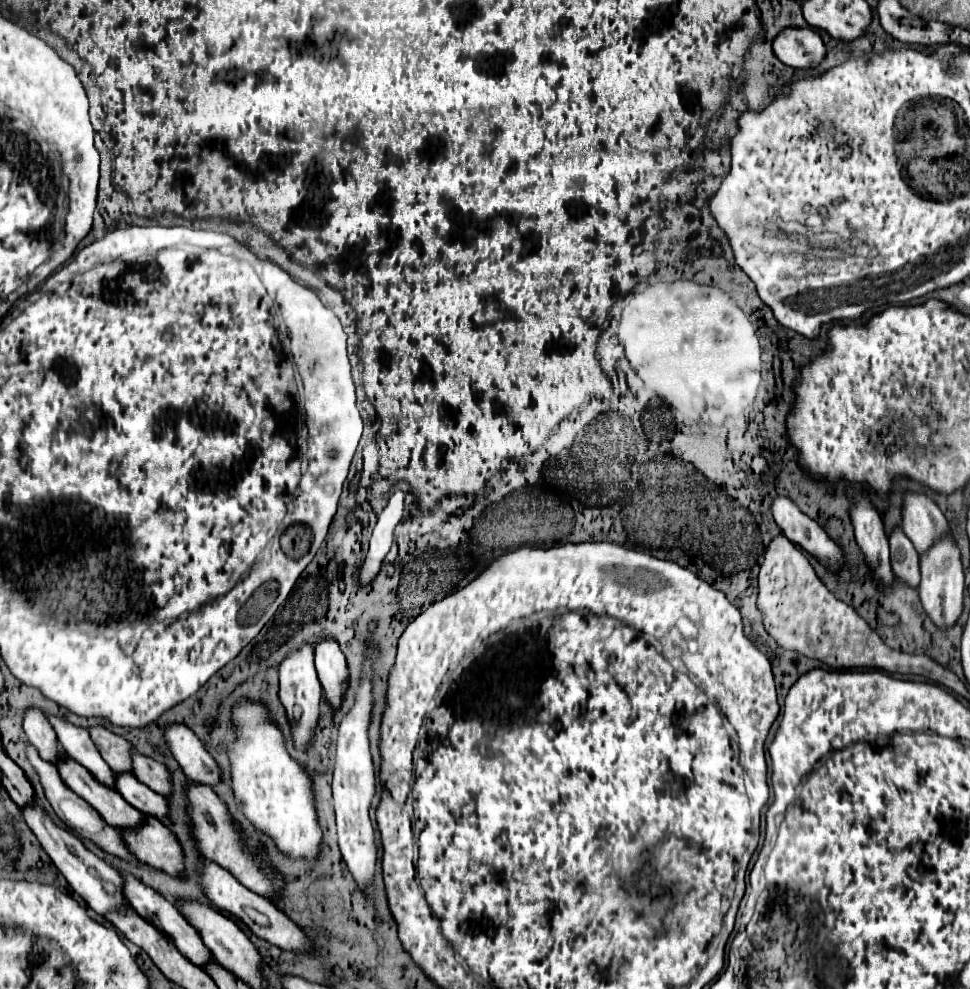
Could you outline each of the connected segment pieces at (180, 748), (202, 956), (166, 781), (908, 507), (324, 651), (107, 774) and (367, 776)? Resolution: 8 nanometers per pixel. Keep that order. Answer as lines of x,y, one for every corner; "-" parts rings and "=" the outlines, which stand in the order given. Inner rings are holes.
184,724
168,726
166,744
188,780
206,786
216,786
218,782
222,782
222,774
216,760
208,754
204,744
190,728
186,728
=
124,876
124,880
126,880
126,900
130,902
130,906
132,906
144,920
148,920
154,928
158,928
162,934
166,934
166,936
174,942
174,946
180,950
182,956
186,956
194,966
200,966
200,968
204,968
206,964
210,964
210,962
214,960
210,948
206,948
206,944
202,944
202,936
198,934
198,930
180,914
180,910
178,910
172,902
168,902
168,900
166,900
164,896
160,896
156,890
144,886
142,882
138,882
138,880
132,878
132,876
=
136,750
132,752
132,764
134,764
134,776
144,782
148,788
152,788
154,792
162,794
162,796
170,796
174,790
172,784
172,776
168,772
168,768
162,762
156,762
148,756
138,754
=
906,494
902,530
914,544
918,556
928,552
938,540
952,536
948,520
924,494
=
324,638
314,648
314,654
316,654
316,672
318,672
318,680
324,688
326,702
332,710
338,710
342,706
340,680
344,680
348,676
348,662
346,662
340,646
330,638
=
48,716
50,724
54,724
54,730
58,734
58,740
64,748
64,752
76,760
80,766
84,766
100,784
108,786
108,788
116,788
114,784
114,772
112,768
102,760
98,748
94,746
88,730
78,728
62,718
56,716
=
364,666
364,676
362,684
356,692
356,702
350,708
350,712
344,716
342,726
340,726
340,736
338,736
338,750
336,750
336,770
334,770
334,780
332,780
332,792
334,792
334,812
336,812
336,824
338,824
338,846
340,852
358,882
358,886
364,890
366,884
370,884
372,874
374,874
374,864
376,864
376,844
374,844
374,828
370,822
370,800
374,796
374,764
372,764
372,754
370,754
370,742
368,742
368,724
370,724
370,714
372,714
372,682
366,676
366,666

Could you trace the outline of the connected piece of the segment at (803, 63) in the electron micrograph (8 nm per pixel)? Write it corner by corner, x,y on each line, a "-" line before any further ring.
786,28
774,40
774,52
786,66
792,66
798,70
810,70
824,60
826,46
814,30

